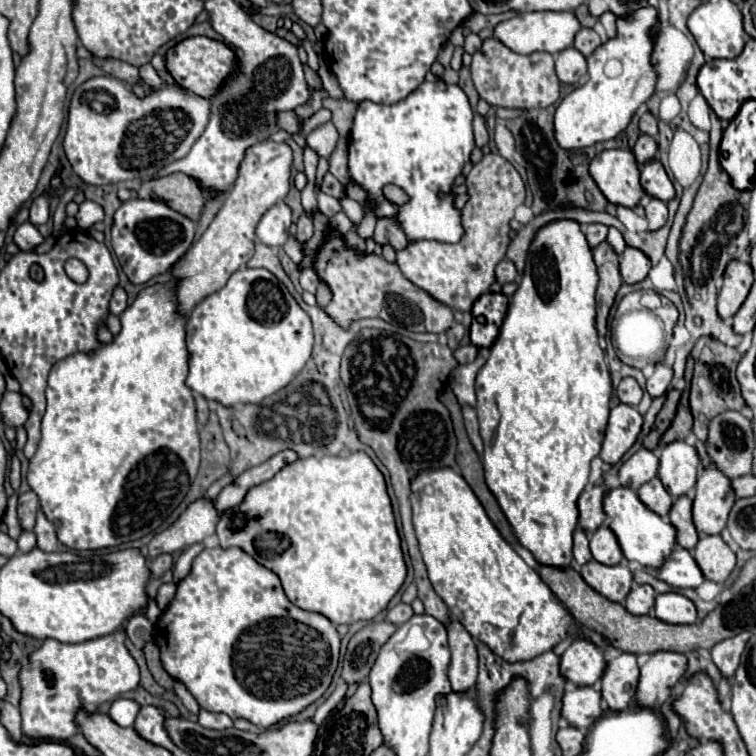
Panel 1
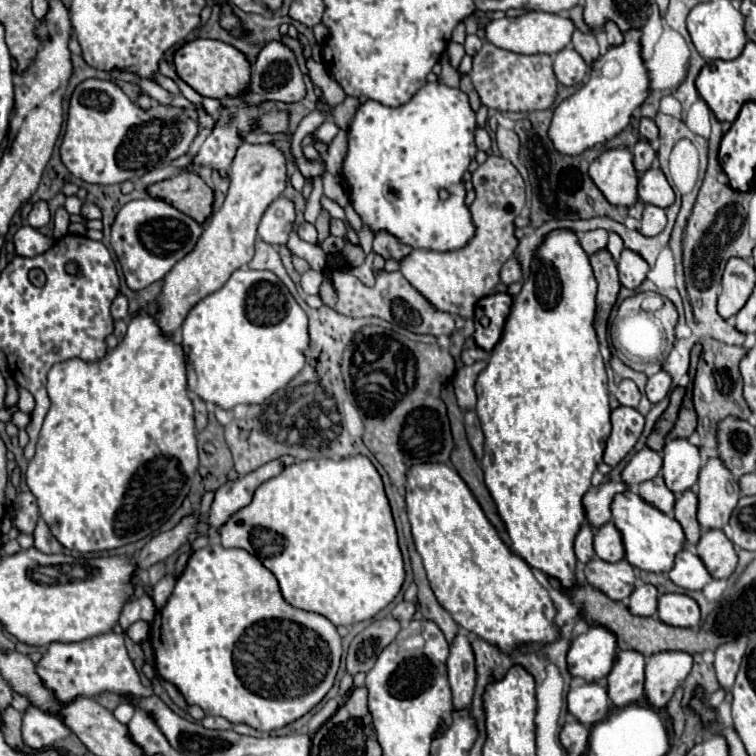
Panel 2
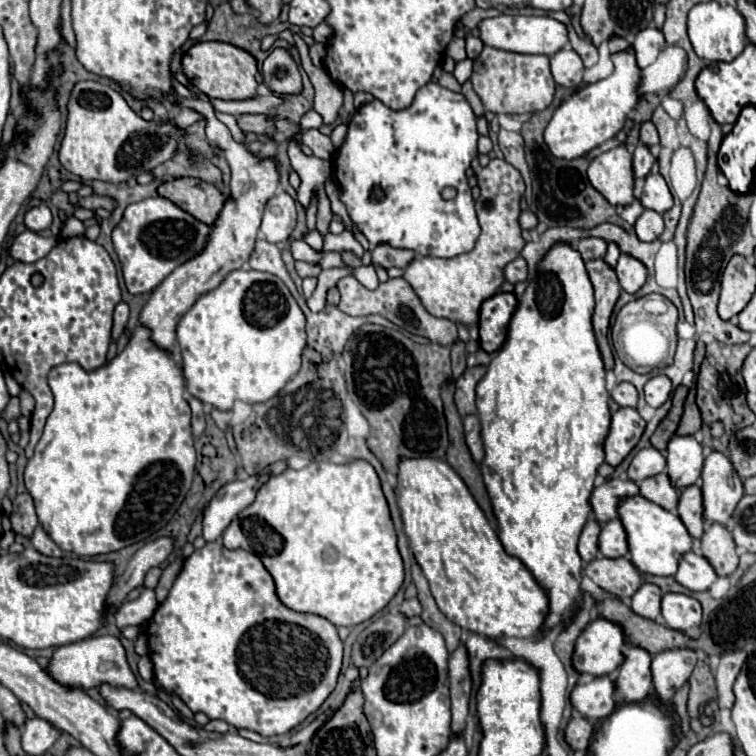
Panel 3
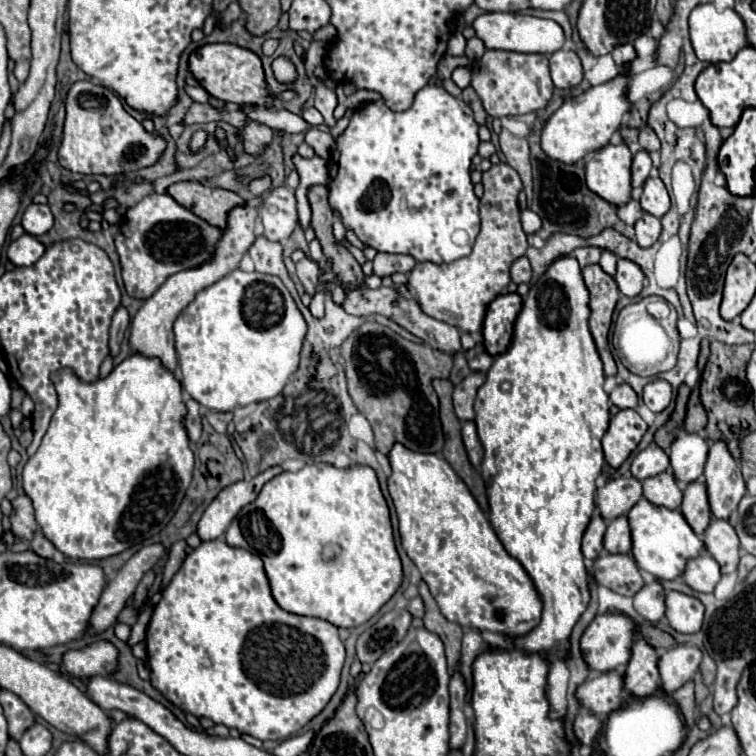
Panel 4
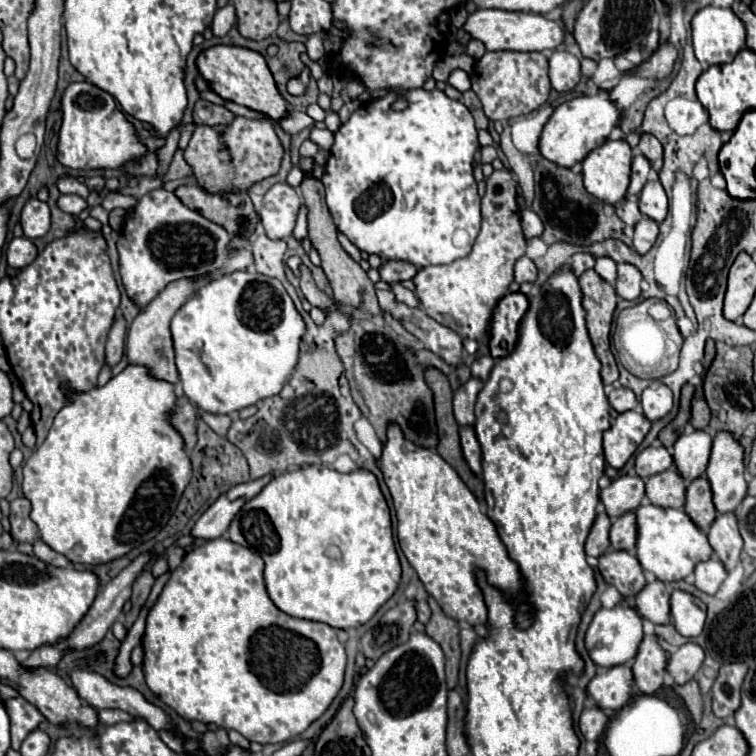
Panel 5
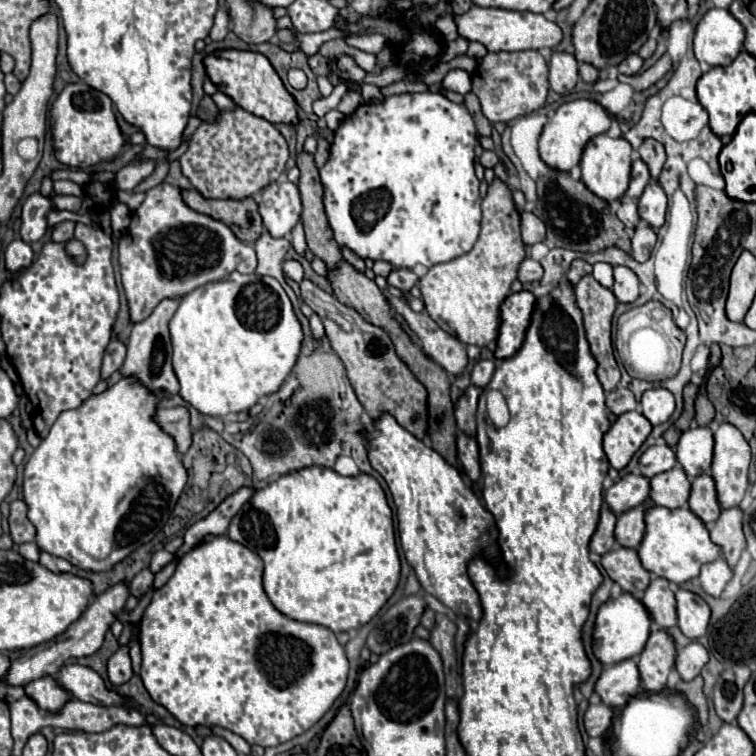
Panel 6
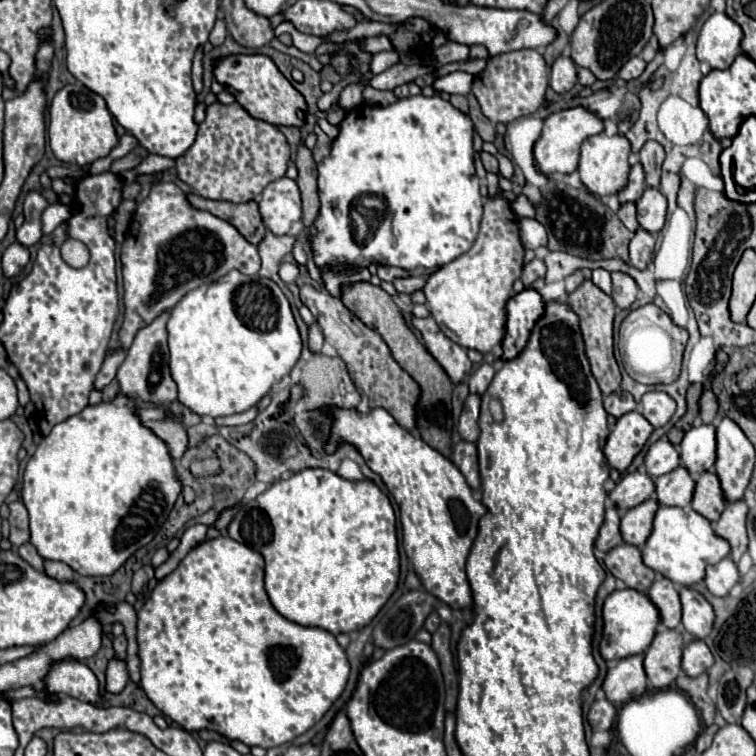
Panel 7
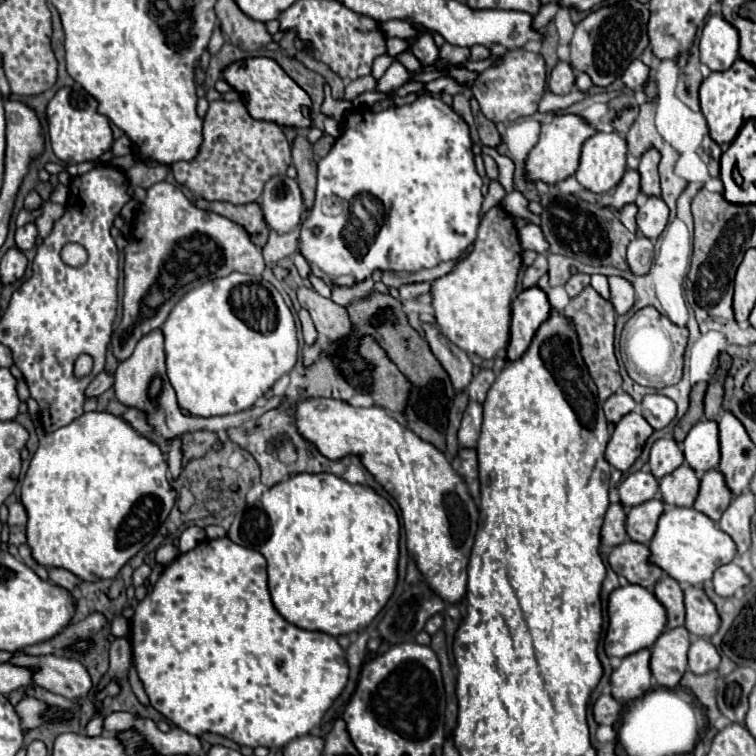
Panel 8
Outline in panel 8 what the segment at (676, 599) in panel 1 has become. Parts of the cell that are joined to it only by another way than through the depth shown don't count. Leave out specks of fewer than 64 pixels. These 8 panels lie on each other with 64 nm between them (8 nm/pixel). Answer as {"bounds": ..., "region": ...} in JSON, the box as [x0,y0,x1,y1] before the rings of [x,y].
{"bounds":[682,586,720,638],"region":[[[682,586],[686,604],[686,628],[700,638],[712,638],[720,628],[720,614],[702,586]]]}

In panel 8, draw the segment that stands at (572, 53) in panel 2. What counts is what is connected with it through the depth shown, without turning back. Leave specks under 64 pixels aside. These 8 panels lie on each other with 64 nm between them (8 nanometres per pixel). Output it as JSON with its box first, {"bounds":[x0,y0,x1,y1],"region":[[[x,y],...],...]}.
{"bounds":[548,62,574,94],"region":[[[558,62],[550,72],[548,88],[552,94],[568,94],[574,86],[574,70],[568,62]]]}

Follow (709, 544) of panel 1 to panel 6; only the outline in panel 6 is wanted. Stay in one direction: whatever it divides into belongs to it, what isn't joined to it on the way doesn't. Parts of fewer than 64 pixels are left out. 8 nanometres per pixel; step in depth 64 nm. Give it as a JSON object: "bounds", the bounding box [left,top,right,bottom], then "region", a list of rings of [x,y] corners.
{"bounds":[710,506,746,566],"region":[[[734,506],[730,510],[722,510],[714,528],[710,530],[712,542],[722,546],[722,556],[730,566],[736,566],[742,550],[746,548],[746,536],[742,532],[742,508]]]}

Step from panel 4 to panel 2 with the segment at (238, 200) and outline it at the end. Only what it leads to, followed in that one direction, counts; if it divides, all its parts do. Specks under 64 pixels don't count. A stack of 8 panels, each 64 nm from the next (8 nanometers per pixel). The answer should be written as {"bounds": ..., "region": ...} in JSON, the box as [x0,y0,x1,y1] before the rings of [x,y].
{"bounds":[148,172,214,224],"region":[[[180,172],[168,180],[150,184],[148,194],[166,200],[200,224],[204,224],[214,210],[214,190],[192,172]]]}

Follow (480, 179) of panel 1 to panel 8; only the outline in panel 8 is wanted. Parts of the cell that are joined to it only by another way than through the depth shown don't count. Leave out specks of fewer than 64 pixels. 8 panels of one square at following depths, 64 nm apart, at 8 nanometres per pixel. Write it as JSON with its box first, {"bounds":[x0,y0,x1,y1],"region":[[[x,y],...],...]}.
{"bounds":[432,206,522,360],"region":[[[494,206],[478,228],[474,252],[462,260],[450,274],[432,282],[432,304],[444,336],[466,354],[492,360],[510,342],[512,300],[522,266],[522,248],[514,220],[500,206]]]}

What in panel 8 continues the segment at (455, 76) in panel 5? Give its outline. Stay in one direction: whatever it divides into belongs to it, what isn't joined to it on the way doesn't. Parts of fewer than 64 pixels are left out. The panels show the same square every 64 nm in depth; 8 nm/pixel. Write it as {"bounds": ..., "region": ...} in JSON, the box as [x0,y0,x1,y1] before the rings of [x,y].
{"bounds":[424,78,464,94],"region":[[[438,78],[438,80],[434,80],[434,82],[424,84],[424,90],[430,92],[430,94],[438,94],[438,92],[442,92],[442,90],[446,90],[448,94],[458,94],[458,92],[462,92],[464,88],[462,88],[462,86],[454,86],[454,82],[448,82],[446,78]]]}

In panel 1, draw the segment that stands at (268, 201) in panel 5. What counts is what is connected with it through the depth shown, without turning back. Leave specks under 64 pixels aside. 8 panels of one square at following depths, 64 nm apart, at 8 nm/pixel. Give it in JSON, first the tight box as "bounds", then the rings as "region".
{"bounds":[256,202,292,248],"region":[[[276,202],[258,222],[256,226],[256,238],[266,244],[280,248],[288,240],[288,230],[292,224],[292,210],[286,202]]]}

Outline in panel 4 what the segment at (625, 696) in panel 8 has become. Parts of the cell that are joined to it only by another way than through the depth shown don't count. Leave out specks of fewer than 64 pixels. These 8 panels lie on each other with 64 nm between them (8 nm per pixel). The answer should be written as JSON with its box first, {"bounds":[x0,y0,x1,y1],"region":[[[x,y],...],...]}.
{"bounds":[576,670,624,716],"region":[[[624,670],[602,672],[590,682],[584,682],[576,696],[582,706],[586,706],[596,716],[608,716],[622,706],[624,692]]]}

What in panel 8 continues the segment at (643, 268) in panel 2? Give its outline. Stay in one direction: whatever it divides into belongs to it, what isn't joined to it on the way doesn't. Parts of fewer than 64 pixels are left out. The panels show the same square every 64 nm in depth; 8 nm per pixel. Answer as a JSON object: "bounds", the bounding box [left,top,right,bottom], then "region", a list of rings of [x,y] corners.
{"bounds":[608,276,636,314],"region":[[[610,276],[608,284],[610,284],[610,302],[612,302],[616,314],[626,314],[632,308],[634,298],[636,298],[632,284],[618,276]]]}

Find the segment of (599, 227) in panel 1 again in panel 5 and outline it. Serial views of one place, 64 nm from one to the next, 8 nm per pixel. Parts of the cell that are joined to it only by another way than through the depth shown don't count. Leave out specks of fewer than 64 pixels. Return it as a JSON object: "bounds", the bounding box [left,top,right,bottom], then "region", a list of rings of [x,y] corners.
{"bounds":[570,252,594,276],"region":[[[580,252],[580,254],[574,254],[572,258],[570,258],[570,270],[574,270],[574,274],[576,276],[582,276],[586,270],[590,270],[590,268],[594,268],[594,258],[590,256],[590,254],[584,254],[584,252]]]}

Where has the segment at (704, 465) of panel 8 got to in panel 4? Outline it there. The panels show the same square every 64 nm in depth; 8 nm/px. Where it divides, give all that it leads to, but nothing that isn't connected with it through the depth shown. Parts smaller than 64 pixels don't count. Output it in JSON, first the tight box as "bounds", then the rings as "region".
{"bounds":[670,432,708,484],"region":[[[682,432],[672,442],[670,464],[678,482],[688,484],[700,480],[704,474],[706,458],[708,458],[708,440],[698,434]]]}

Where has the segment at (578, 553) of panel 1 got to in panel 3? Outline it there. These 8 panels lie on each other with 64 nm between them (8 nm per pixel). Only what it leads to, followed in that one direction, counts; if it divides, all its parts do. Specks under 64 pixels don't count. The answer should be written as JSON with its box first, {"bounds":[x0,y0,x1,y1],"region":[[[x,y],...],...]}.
{"bounds":[578,514,600,562],"region":[[[590,514],[586,526],[584,526],[582,534],[580,534],[580,542],[578,542],[578,552],[580,552],[584,562],[590,562],[600,554],[598,534],[600,534],[600,522],[594,518],[594,514]]]}

